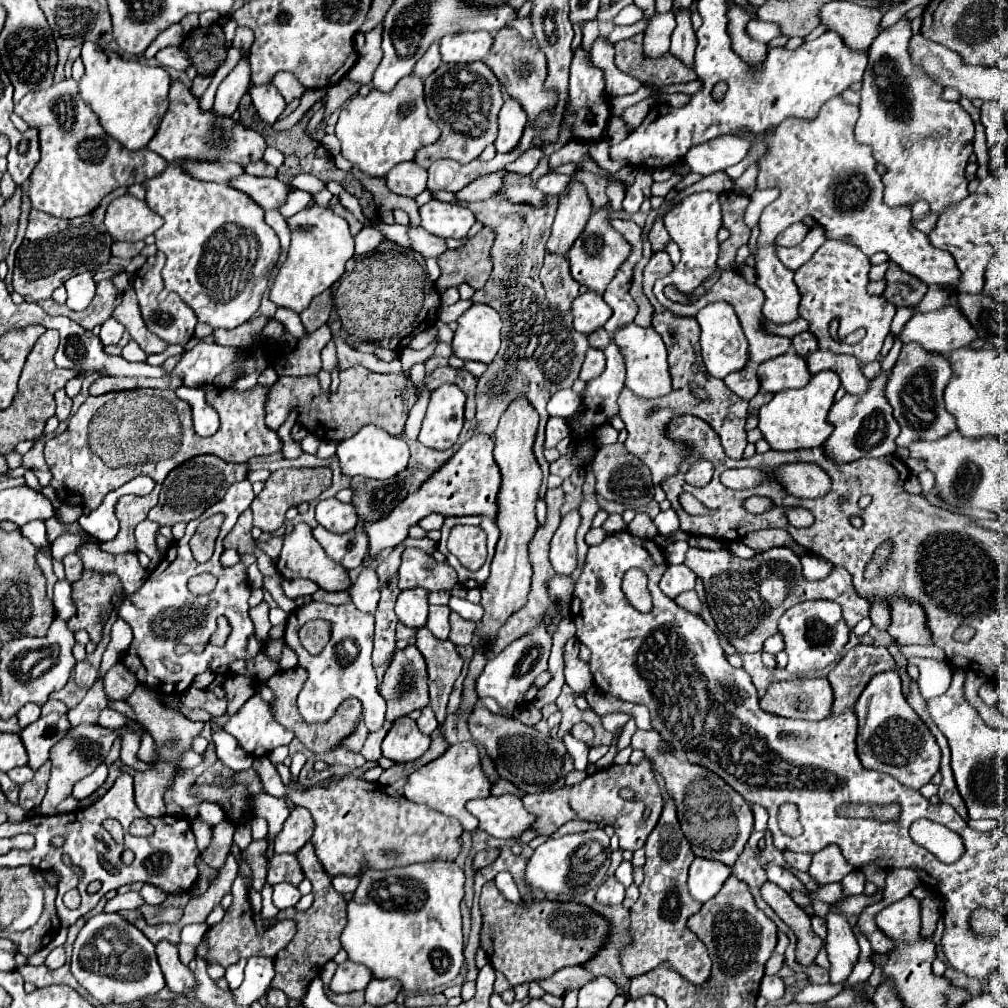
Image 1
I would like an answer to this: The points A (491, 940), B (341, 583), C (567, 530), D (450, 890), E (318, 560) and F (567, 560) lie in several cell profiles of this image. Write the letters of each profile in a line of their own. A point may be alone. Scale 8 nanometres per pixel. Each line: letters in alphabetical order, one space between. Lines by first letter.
A
B E
C F
D

